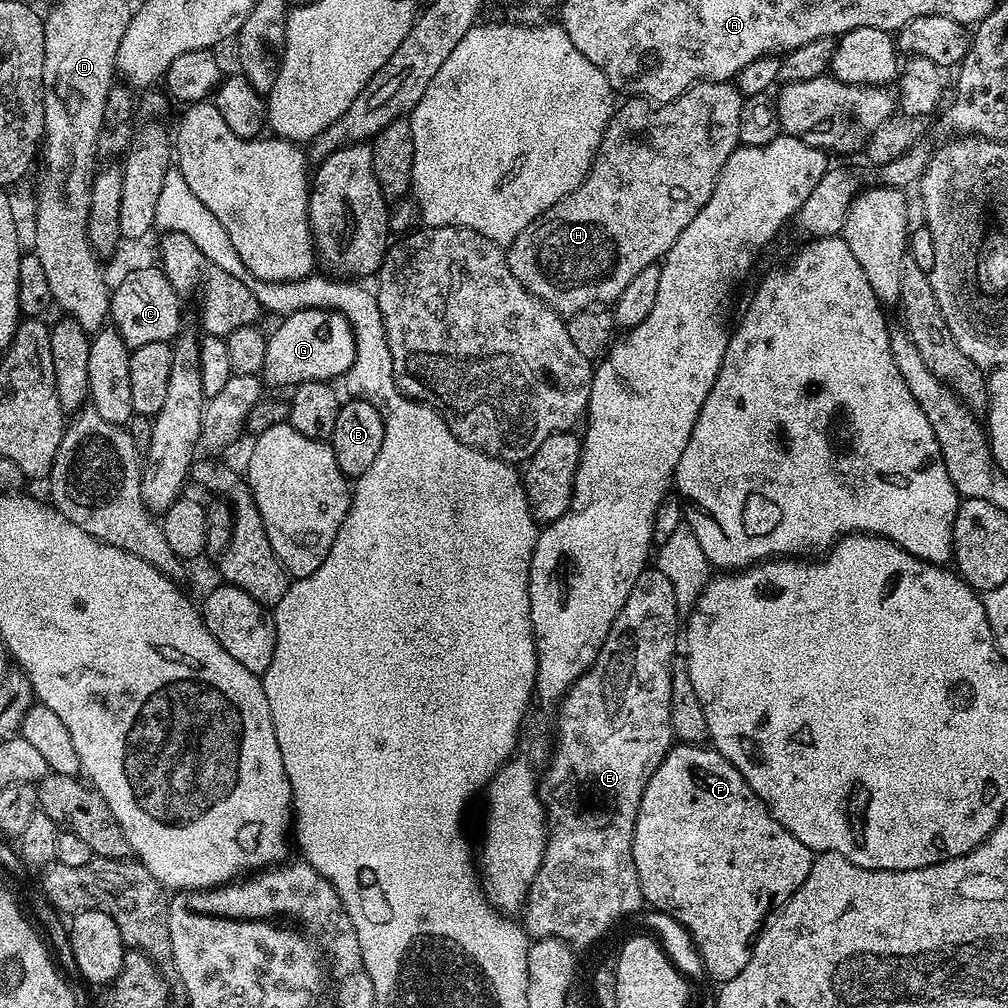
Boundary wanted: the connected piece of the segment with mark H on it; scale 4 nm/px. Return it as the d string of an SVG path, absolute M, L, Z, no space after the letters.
M701 80L699 84L683 92L678 98L671 100L669 104L659 106L643 98L625 99L625 104L621 108L619 105L613 111L612 121L609 122L608 129L604 132L600 148L596 152L594 162L584 181L573 192L566 194L566 198L554 202L554 206L550 206L550 210L534 222L530 222L530 226L526 230L522 230L522 234L518 234L518 238L514 238L512 244L507 245L506 255L510 274L514 274L514 278L518 278L518 282L522 282L522 286L527 292L537 296L543 304L550 305L553 310L565 318L573 316L575 312L583 308L611 305L622 294L622 290L626 290L628 283L634 282L634 278L638 278L638 273L641 270L646 270L646 266L657 263L672 249L678 234L682 234L682 230L686 230L686 226L690 226L690 222L694 222L694 218L698 218L698 210L702 210L702 206L706 206L706 202L710 202L718 174L722 174L722 166L726 166L726 158L730 158L732 151L741 143L739 114L742 111L744 99L745 97L741 96L740 89L736 87L735 83L727 80Z

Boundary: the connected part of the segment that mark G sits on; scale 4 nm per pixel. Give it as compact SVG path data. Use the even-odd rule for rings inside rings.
M307 308L301 312L291 312L279 322L281 324L270 332L266 346L262 376L267 383L269 380L270 383L287 389L311 380L332 382L335 381L335 376L343 377L348 372L356 357L356 339L348 320L341 312Z

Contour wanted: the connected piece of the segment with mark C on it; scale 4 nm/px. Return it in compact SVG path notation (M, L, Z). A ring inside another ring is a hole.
M159 267L140 268L137 272L132 272L120 285L113 287L110 292L112 307L110 309L111 327L118 330L118 334L126 342L126 346L131 350L138 346L146 346L146 342L169 342L177 335L180 324L180 300L181 293L170 286L170 282L165 278Z

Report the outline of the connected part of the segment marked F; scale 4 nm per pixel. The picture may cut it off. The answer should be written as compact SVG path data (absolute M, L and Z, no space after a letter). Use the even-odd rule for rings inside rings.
M683 742L677 743L668 751L666 758L662 758L658 770L654 770L650 782L646 782L646 790L642 794L642 802L634 826L632 853L634 854L634 870L638 874L638 882L644 895L643 903L650 904L648 906L655 911L665 912L672 916L689 932L700 952L705 973L709 977L712 975L716 982L723 982L742 974L742 966L746 966L752 953L753 941L760 929L763 928L764 921L773 911L772 899L776 899L776 902L788 900L794 894L794 890L798 890L798 886L802 886L802 882L806 882L806 874L810 874L810 866L814 859L812 849L806 847L802 842L798 842L798 838L794 838L794 834L790 834L790 830L786 830L786 826L782 826L782 822L778 822L768 813L768 807L762 802L762 798L758 798L758 794L754 794L754 790L750 790L746 778L742 778L742 774L738 774L736 767L730 762L726 762L726 758L722 758L720 752L711 746Z

